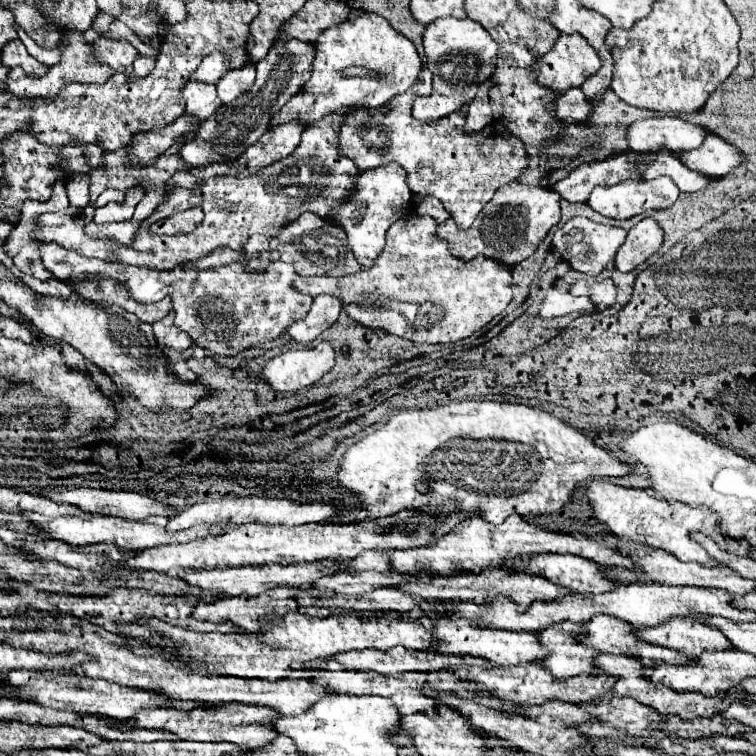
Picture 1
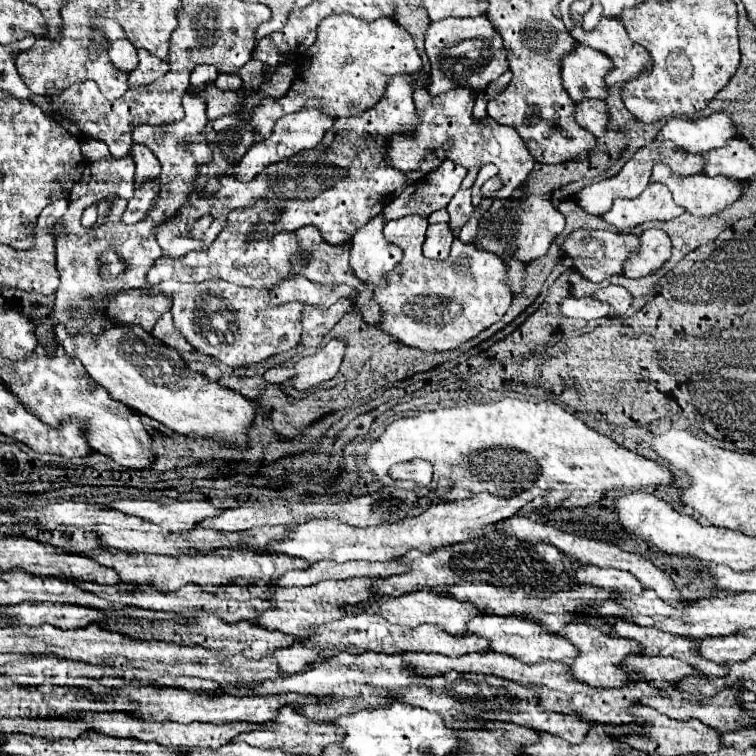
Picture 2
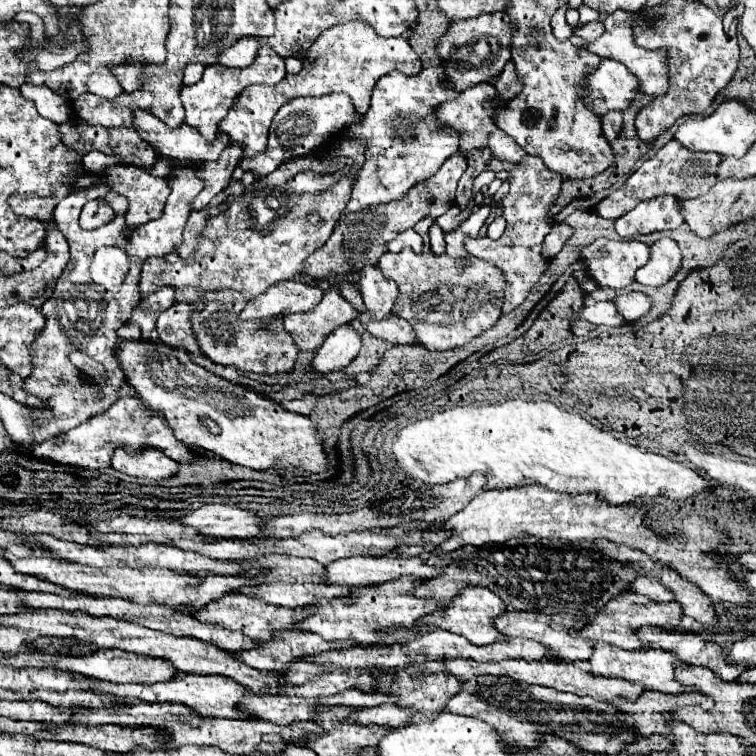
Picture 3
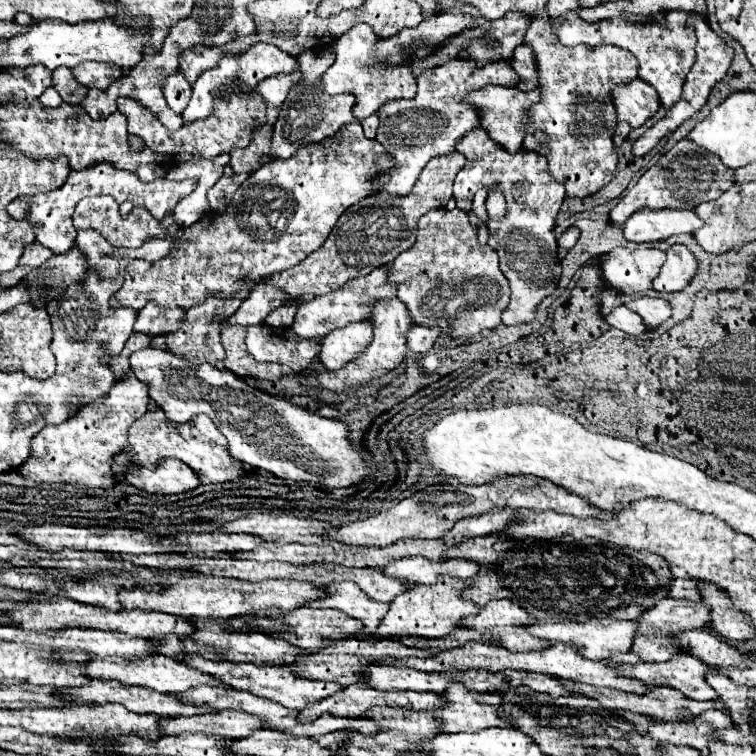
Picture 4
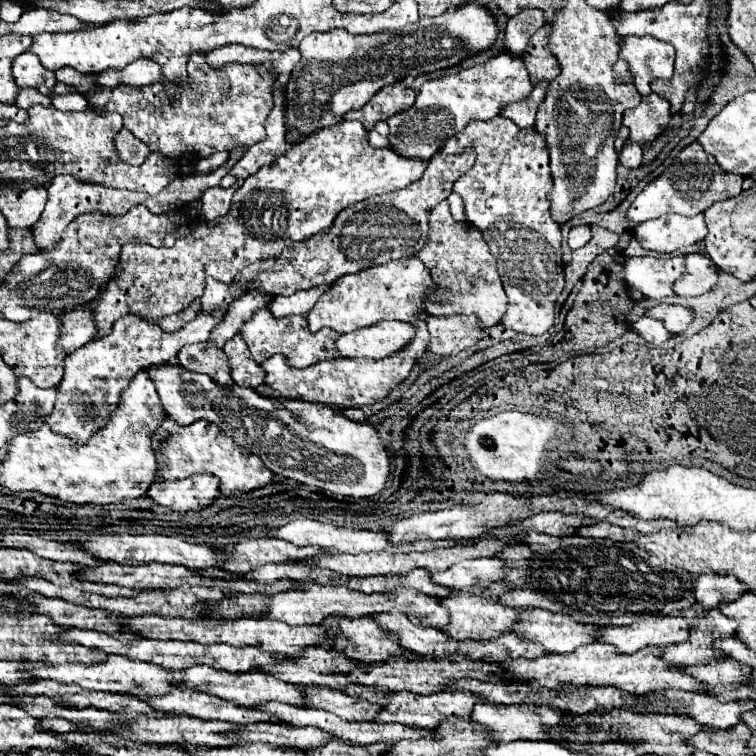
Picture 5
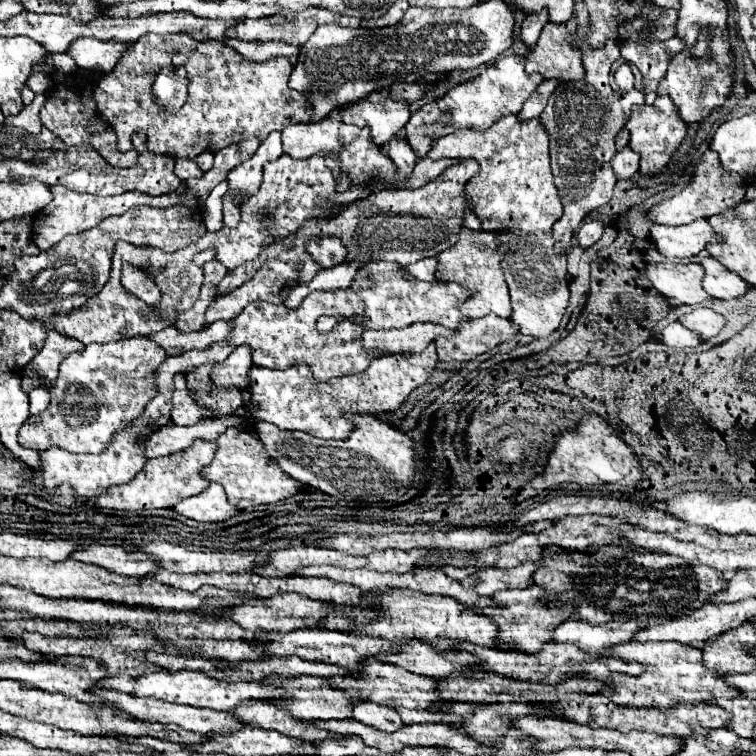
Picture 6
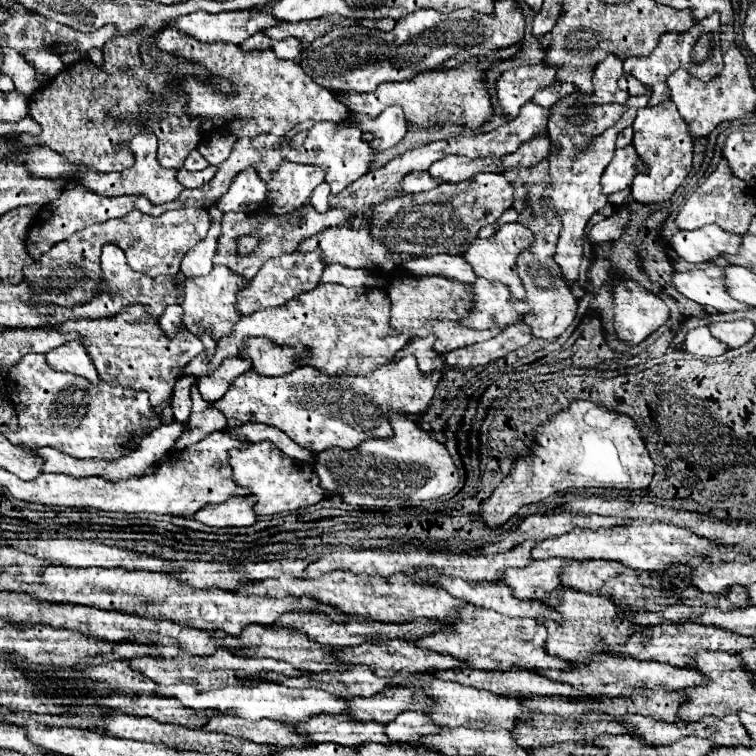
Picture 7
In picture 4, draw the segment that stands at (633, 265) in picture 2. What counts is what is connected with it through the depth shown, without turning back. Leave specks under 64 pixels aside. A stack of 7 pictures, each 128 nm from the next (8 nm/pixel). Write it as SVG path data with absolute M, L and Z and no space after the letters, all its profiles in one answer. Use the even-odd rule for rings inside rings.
M674 244L666 252L666 262L660 268L660 274L652 280L652 288L660 292L682 290L690 278L696 274L696 258L688 248Z

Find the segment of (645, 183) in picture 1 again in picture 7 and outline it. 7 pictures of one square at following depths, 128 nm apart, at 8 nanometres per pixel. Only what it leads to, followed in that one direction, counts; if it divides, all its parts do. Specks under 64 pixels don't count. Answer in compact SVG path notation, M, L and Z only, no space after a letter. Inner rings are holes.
M708 224L698 230L678 230L668 240L670 248L686 262L708 262L720 254L732 254L740 246L740 236L722 230L718 224Z

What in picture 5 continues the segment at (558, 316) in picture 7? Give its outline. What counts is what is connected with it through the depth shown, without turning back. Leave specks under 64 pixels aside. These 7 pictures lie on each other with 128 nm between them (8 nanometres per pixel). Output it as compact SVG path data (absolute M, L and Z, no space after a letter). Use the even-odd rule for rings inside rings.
M496 116L488 122L468 124L462 132L448 138L440 150L448 154L460 154L466 148L472 148L476 152L476 162L464 176L460 176L454 182L454 192L460 194L464 200L466 218L482 232L486 232L486 240L490 240L488 246L498 262L498 272L508 296L508 310L502 318L502 324L516 332L540 336L554 324L554 302L564 288L564 268L560 250L562 234L560 226L550 216L550 200L546 196L552 190L552 178L548 168L548 150L544 144L544 136L536 136L536 130L524 132L516 124L512 124L512 120Z

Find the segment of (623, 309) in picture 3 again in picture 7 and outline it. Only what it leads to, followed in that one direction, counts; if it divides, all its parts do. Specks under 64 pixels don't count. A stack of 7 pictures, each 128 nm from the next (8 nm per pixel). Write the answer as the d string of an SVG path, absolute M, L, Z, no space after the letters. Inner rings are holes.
M730 320L730 322L710 322L708 324L710 334L728 344L728 346L740 346L754 334L754 324L750 320Z

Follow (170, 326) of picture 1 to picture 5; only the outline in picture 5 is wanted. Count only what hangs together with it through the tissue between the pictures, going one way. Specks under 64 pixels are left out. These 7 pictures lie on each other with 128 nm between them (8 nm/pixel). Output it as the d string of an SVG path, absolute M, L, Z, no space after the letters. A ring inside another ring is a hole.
M436 152L428 168L424 170L424 176L416 182L408 184L406 188L386 192L384 196L372 196L362 202L356 202L354 206L344 208L332 228L328 232L320 232L312 236L312 240L306 240L304 244L296 244L292 252L284 252L280 260L262 260L260 264L254 264L254 268L246 268L242 272L242 284L236 280L232 284L218 282L214 278L208 278L210 286L206 286L202 298L200 298L200 310L206 314L212 314L216 310L226 312L234 300L244 296L248 292L248 286L252 282L260 282L260 288L272 296L290 296L298 290L310 290L322 284L334 284L338 278L366 270L376 264L384 264L388 260L398 260L406 256L414 256L428 236L428 212L442 200L448 198L452 192L452 184L474 164L474 152L462 152L462 154L444 154ZM198 342L184 346L178 352L178 362L194 372L204 372L218 384L234 384L230 378L230 364L224 350L212 342Z

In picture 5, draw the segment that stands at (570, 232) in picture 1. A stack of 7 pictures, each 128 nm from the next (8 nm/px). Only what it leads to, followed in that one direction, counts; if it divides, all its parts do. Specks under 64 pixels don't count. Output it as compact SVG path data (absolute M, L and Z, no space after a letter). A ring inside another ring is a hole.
M630 256L624 260L624 282L644 298L674 296L672 282L684 272L680 256Z

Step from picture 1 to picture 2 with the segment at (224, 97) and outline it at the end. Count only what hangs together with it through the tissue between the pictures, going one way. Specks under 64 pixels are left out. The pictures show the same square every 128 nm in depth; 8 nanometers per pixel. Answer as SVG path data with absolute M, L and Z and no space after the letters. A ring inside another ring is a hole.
M220 74L214 84L220 90L240 90L242 88L242 78L238 74Z

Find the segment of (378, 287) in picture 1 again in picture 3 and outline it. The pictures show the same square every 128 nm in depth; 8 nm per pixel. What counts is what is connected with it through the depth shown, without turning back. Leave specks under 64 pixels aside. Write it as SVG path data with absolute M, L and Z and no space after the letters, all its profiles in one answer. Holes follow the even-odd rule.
M480 206L480 210L466 220L466 224L462 224L454 232L448 232L446 252L442 256L434 256L428 248L428 226L432 226L434 222L430 218L424 218L414 226L414 230L424 236L424 250L419 256L408 251L387 252L378 262L384 276L392 278L398 284L400 294L392 310L400 318L410 322L416 332L416 344L428 348L430 352L464 346L484 330L492 328L502 316L504 276L500 268L488 260L472 256L462 246L466 234L474 234L474 230L482 228L490 210L490 206ZM288 280L284 284L274 284L268 292L250 300L242 310L242 320L268 318L272 314L292 314L314 310L322 300L324 290L316 284L304 284L300 280Z

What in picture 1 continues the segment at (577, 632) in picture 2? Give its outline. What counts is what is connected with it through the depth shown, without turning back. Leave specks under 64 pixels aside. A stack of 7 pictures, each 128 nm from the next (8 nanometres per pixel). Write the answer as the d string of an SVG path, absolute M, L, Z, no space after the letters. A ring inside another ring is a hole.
M572 622L552 624L546 630L536 632L540 646L550 652L540 660L540 664L556 678L570 678L576 674L602 674L592 664L596 652L588 652L588 648L582 644L576 644L576 632L580 632L580 624Z

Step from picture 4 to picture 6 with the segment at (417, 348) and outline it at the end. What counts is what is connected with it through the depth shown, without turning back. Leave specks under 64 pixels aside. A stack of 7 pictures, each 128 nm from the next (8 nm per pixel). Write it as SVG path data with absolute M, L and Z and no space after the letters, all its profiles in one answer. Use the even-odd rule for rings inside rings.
M484 316L474 320L464 320L456 328L456 334L450 338L438 336L434 340L438 358L442 362L464 362L472 360L476 354L492 350L496 344L510 340L516 334L516 326L498 316Z

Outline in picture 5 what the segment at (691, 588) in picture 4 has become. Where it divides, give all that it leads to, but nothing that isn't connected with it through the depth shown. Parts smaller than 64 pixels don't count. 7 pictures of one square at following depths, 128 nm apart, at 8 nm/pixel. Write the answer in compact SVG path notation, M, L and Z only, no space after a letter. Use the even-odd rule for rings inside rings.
M702 574L692 584L692 594L696 596L696 604L702 608L716 608L720 600L736 600L740 592L746 592L744 584L740 584L734 576L716 576Z

